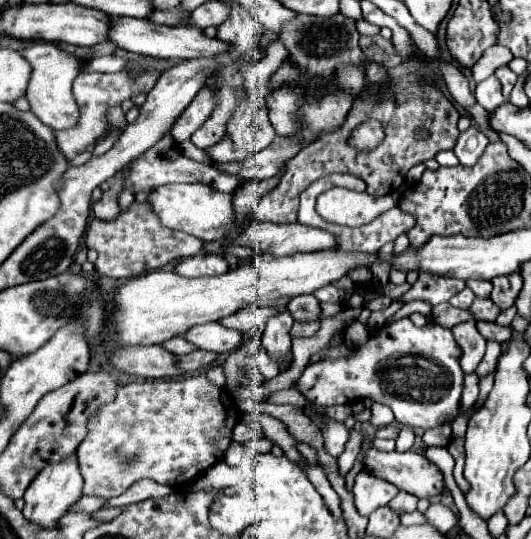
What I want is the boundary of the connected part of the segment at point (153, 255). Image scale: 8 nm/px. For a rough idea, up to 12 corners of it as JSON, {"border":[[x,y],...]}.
{"border":[[150,202],[92,218],[94,270],[136,278],[196,256],[204,242],[162,228]]}

